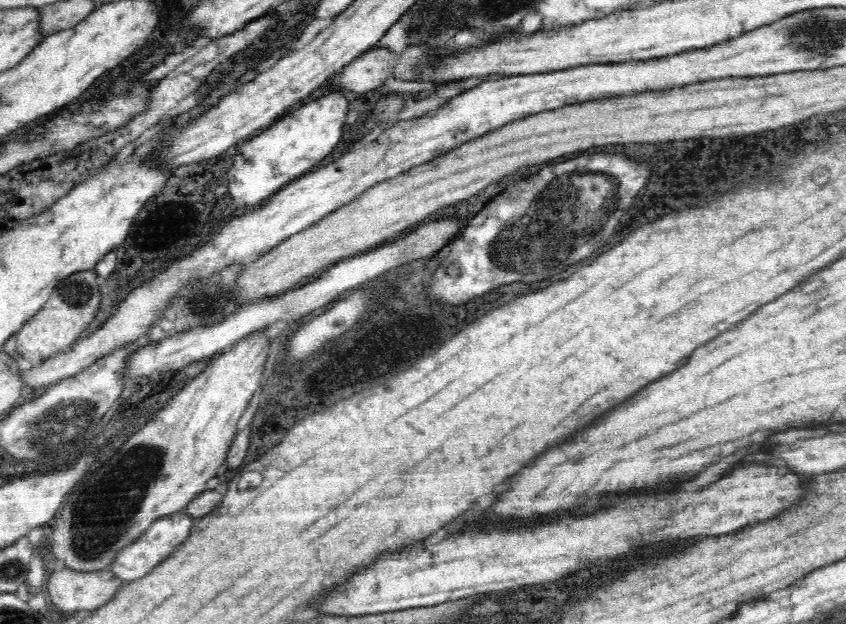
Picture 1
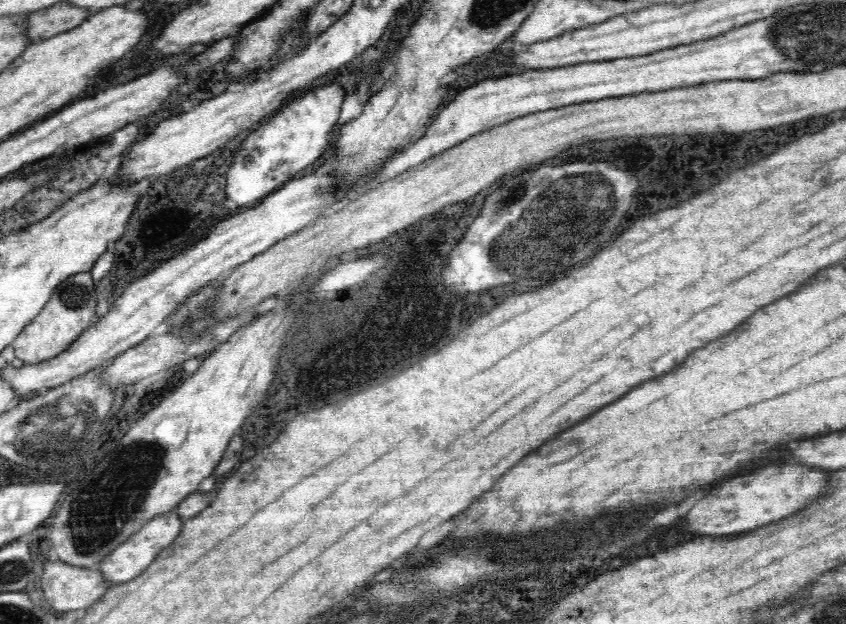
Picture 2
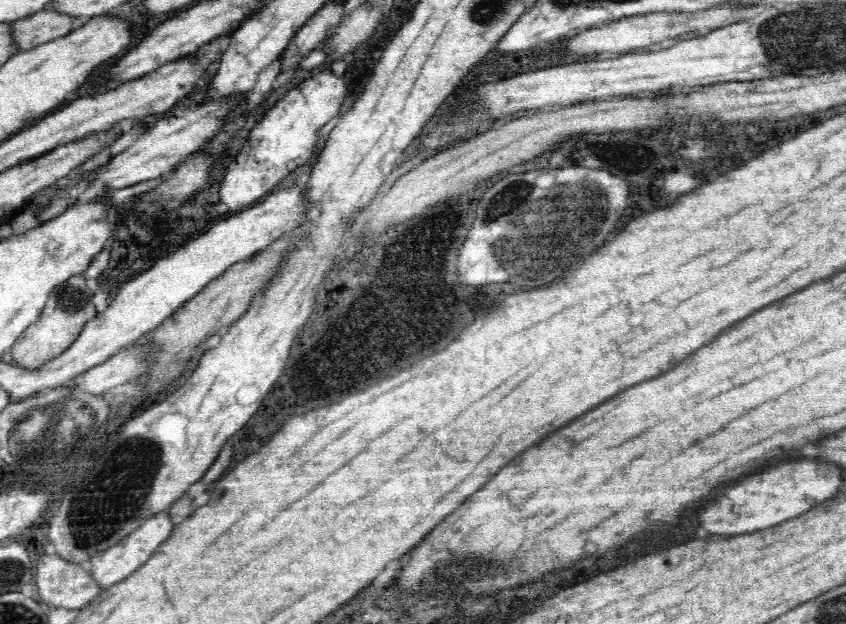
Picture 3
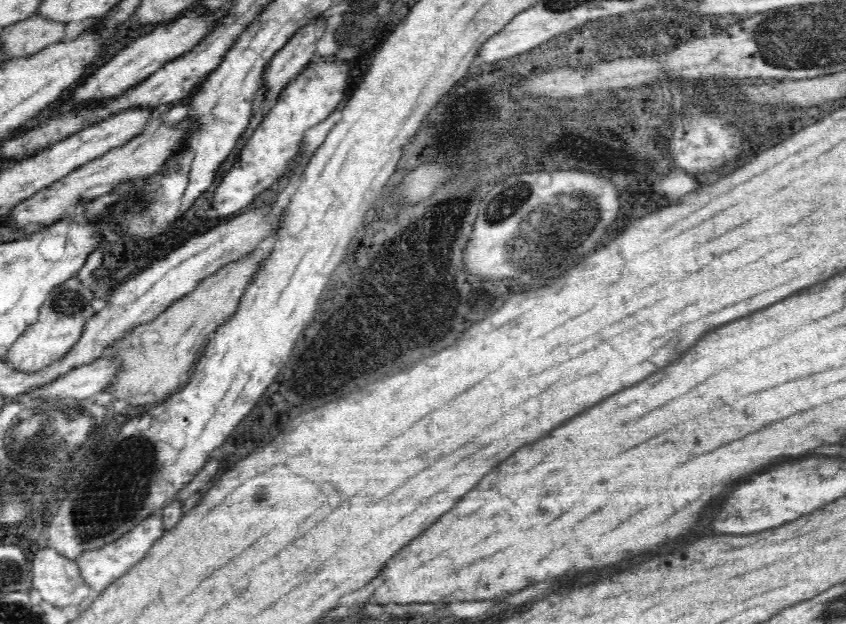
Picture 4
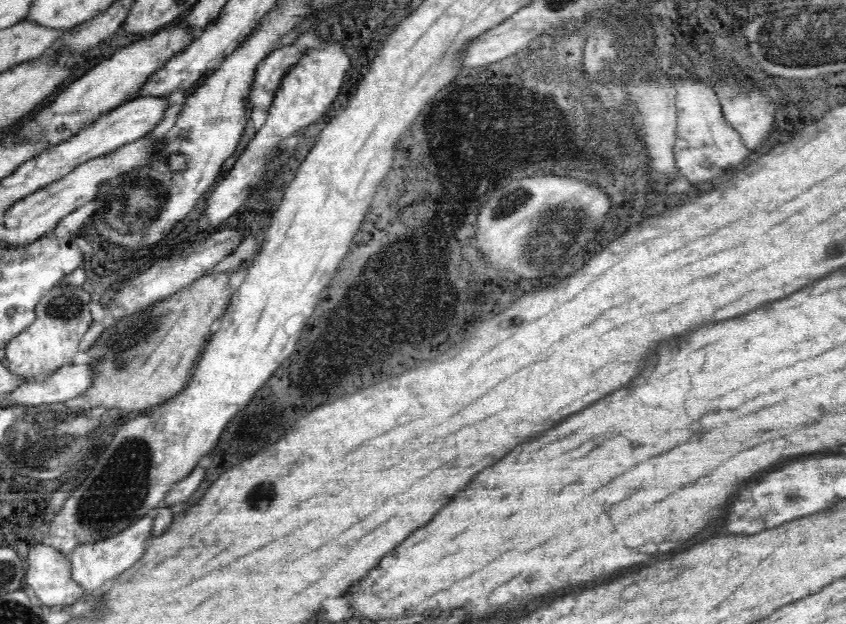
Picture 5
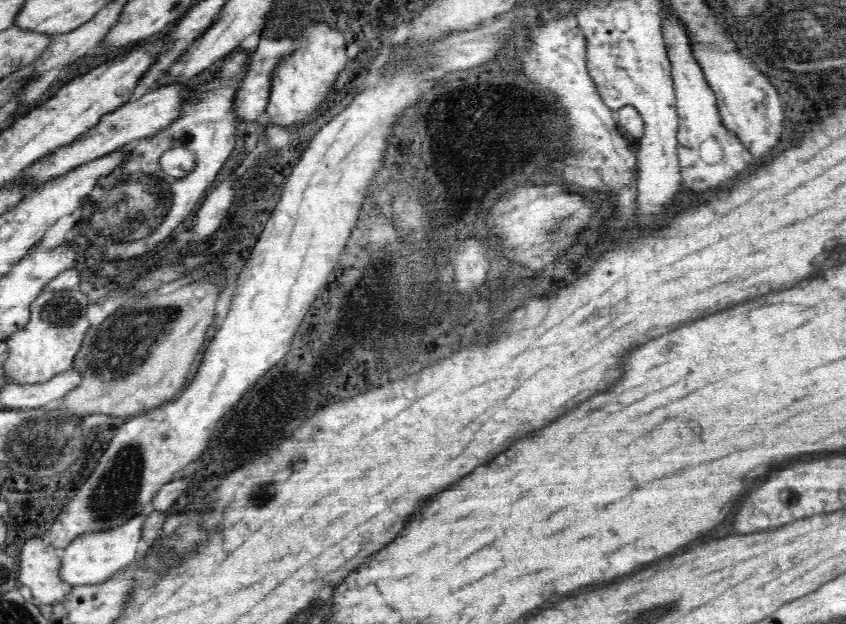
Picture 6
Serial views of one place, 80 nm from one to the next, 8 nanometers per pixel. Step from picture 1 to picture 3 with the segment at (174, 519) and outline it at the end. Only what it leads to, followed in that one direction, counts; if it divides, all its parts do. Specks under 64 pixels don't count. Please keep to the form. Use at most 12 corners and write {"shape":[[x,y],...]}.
{"shape":[[156,513],[86,567],[102,590],[126,580],[174,527]]}

